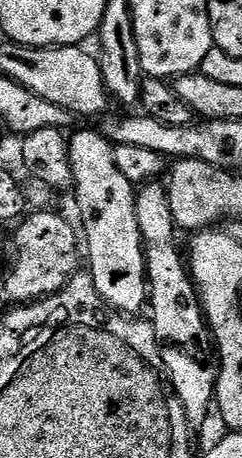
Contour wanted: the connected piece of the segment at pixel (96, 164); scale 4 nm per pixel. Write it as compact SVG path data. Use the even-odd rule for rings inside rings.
M94 128L77 130L68 138L74 177L72 195L82 213L84 258L90 261L88 272L100 296L122 302L125 307L132 307L141 315L148 302L148 283L146 247L142 244L140 224L136 220L136 187L122 175L120 168L116 168L113 142Z

